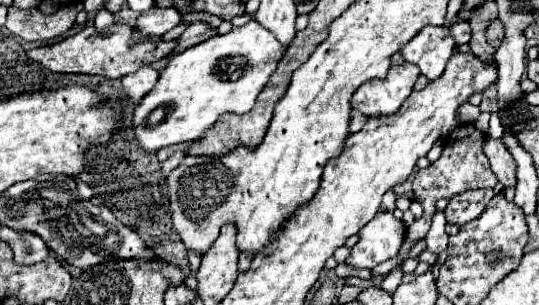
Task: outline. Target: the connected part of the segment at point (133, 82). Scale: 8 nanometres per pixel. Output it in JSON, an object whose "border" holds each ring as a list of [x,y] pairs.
{"border":[[[142,66],[136,72],[126,74],[122,78],[122,90],[132,104],[138,104],[142,96],[154,88],[156,80],[158,80],[158,70],[154,70],[152,66]]]}

